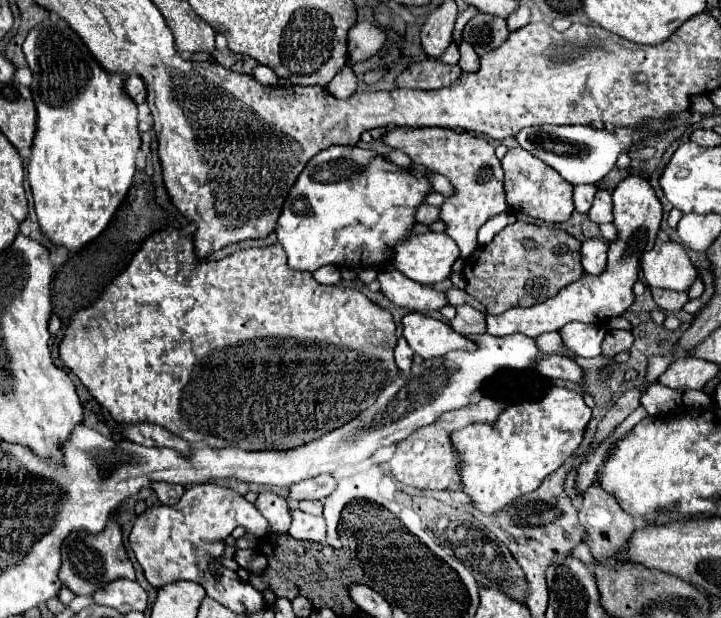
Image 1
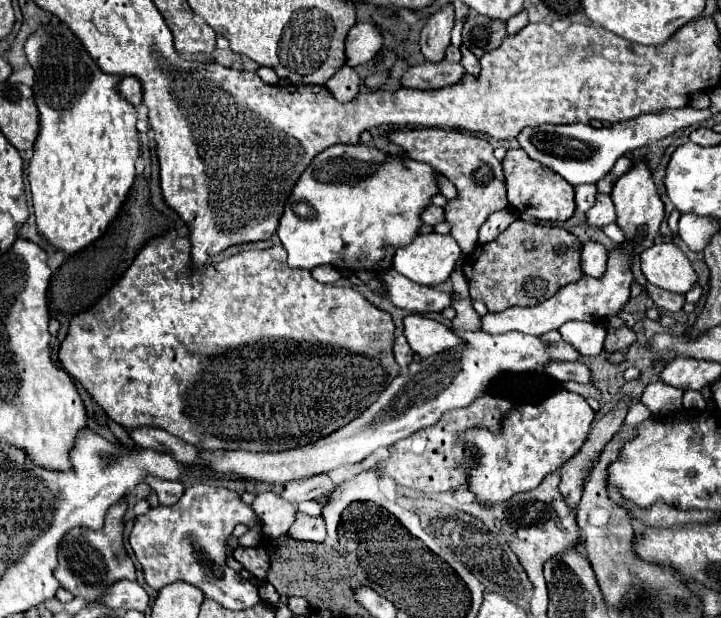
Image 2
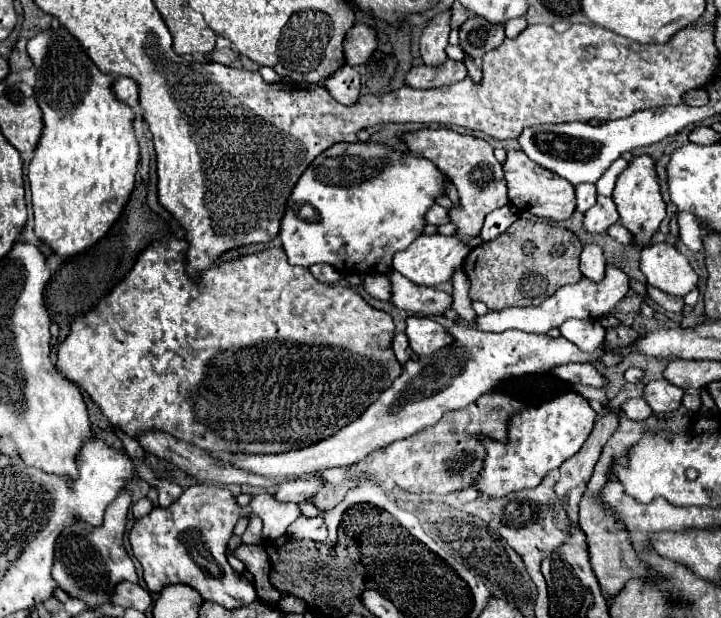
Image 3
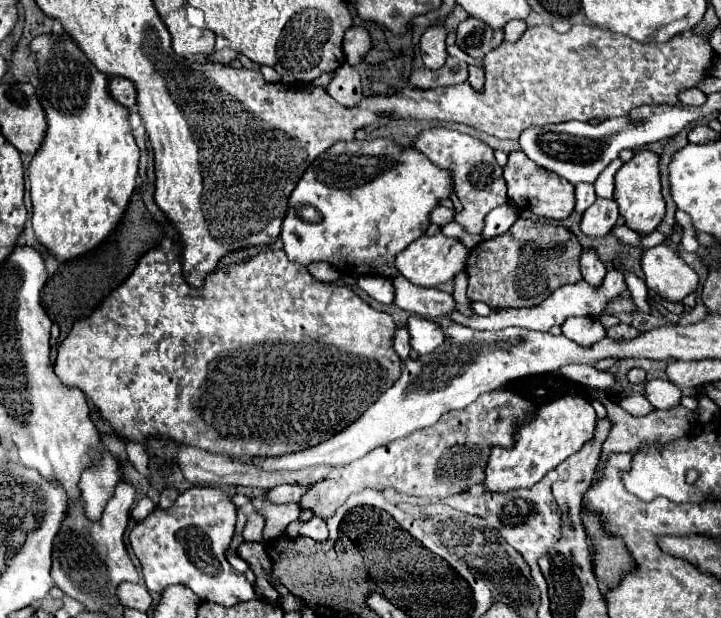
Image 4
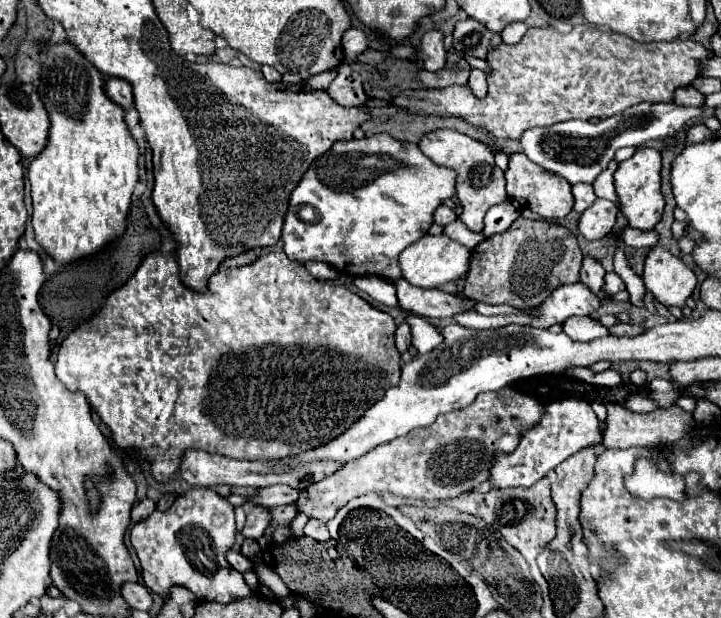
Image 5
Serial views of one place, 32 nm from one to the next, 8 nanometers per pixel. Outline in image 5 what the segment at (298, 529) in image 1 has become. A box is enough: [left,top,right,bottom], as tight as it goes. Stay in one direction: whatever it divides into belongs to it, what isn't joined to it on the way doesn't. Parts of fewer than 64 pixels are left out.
[304,518,330,542]

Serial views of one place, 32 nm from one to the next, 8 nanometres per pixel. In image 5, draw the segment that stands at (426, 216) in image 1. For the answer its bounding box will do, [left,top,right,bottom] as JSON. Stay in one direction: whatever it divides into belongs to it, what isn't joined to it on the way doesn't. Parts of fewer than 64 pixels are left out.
[434,206,456,226]

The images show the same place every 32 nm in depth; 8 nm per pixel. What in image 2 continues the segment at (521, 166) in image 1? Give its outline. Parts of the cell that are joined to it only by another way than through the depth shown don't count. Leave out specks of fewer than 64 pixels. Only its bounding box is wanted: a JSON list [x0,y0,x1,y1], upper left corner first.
[502,148,576,222]

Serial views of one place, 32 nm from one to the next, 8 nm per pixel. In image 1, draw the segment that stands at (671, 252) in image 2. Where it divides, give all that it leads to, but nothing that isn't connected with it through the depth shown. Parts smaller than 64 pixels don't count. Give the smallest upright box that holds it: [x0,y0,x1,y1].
[642,240,698,292]

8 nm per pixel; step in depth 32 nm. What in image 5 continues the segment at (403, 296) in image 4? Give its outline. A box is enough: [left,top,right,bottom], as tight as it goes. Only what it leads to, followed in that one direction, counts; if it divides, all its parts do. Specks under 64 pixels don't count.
[394,278,474,318]

